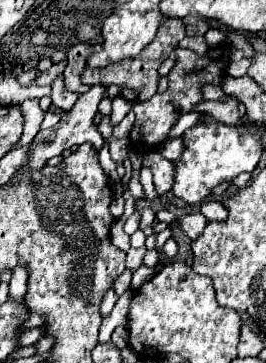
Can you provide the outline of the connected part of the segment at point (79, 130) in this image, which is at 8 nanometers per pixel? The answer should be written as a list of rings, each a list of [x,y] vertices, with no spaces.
[[[94,85],[88,93],[82,93],[82,95],[78,97],[76,105],[68,111],[66,119],[62,119],[54,129],[38,131],[38,135],[34,137],[34,141],[32,141],[30,147],[28,147],[28,163],[22,165],[18,171],[26,171],[26,173],[28,173],[28,171],[34,171],[34,169],[42,169],[42,167],[48,163],[48,159],[52,159],[52,157],[56,157],[56,155],[62,155],[62,153],[64,153],[66,149],[70,149],[72,145],[90,143],[90,145],[94,145],[96,149],[100,149],[102,143],[104,143],[104,139],[102,139],[98,127],[94,125],[94,115],[98,113],[98,103],[100,103],[102,97],[104,97],[102,85]]]

